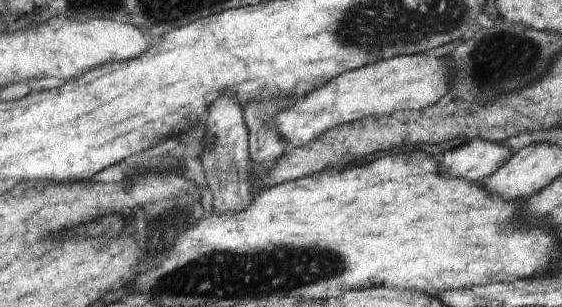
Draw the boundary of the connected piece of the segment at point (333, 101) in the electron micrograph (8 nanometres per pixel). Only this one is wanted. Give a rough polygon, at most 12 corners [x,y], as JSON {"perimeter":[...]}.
{"perimeter":[[447,54],[347,71],[275,114],[292,146],[435,105]]}

